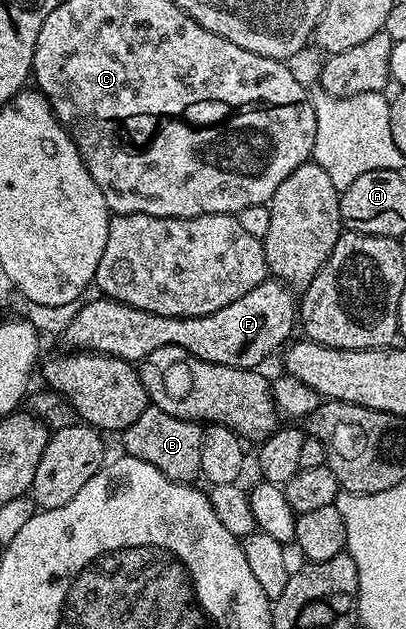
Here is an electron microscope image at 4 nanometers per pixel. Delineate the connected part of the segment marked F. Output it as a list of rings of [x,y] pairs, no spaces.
[[[275,278],[264,280],[258,286],[254,286],[254,290],[250,290],[250,294],[242,294],[242,298],[238,298],[238,302],[230,302],[230,306],[222,306],[222,310],[214,310],[214,314],[205,316],[163,316],[146,310],[138,310],[134,306],[117,300],[99,299],[90,302],[88,300],[83,305],[81,311],[63,332],[62,340],[65,340],[69,344],[67,347],[72,350],[87,350],[129,362],[144,360],[154,350],[162,350],[162,346],[182,346],[182,350],[186,350],[192,356],[202,358],[206,362],[235,368],[259,369],[260,363],[267,356],[274,355],[276,351],[279,353],[293,339],[293,337],[291,338],[292,327],[297,327],[298,324],[297,297],[294,295],[293,289]]]

